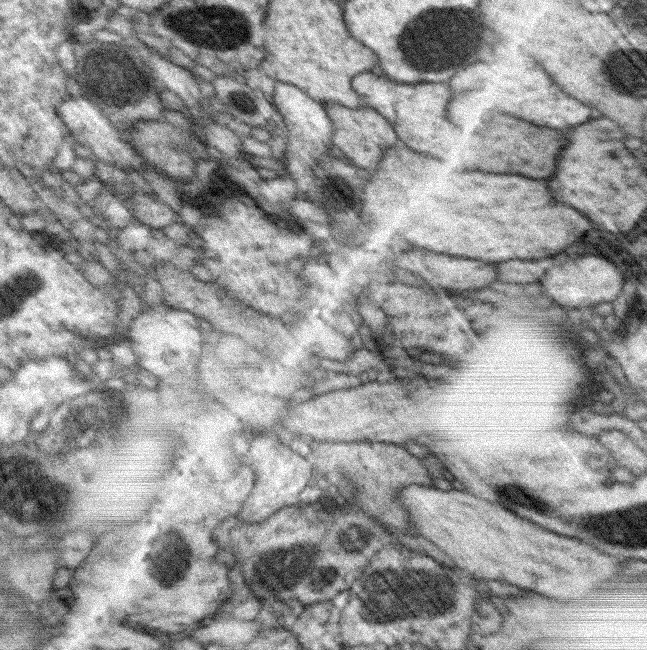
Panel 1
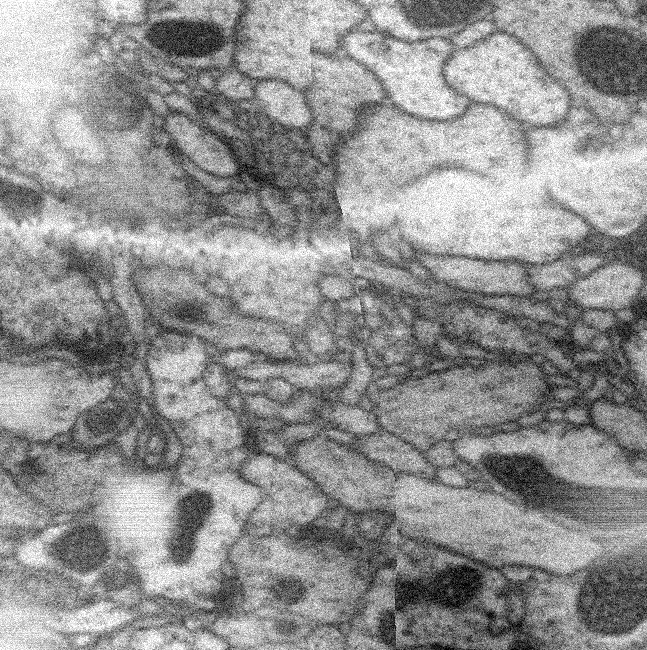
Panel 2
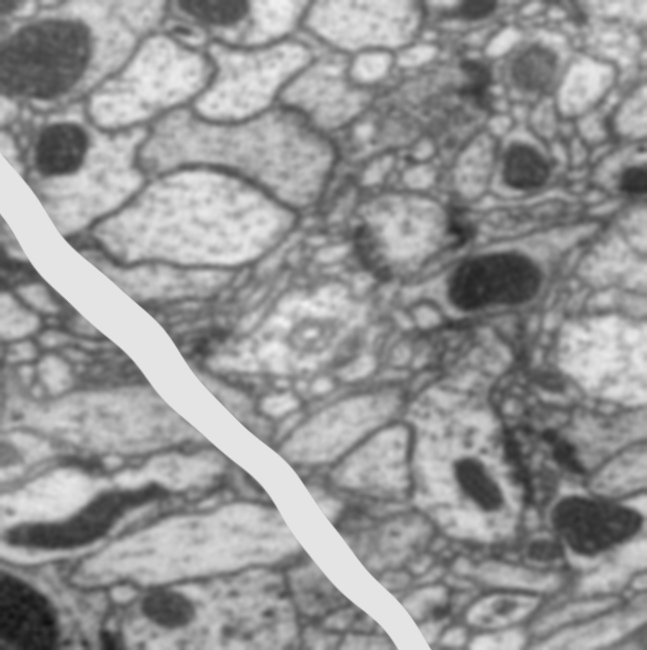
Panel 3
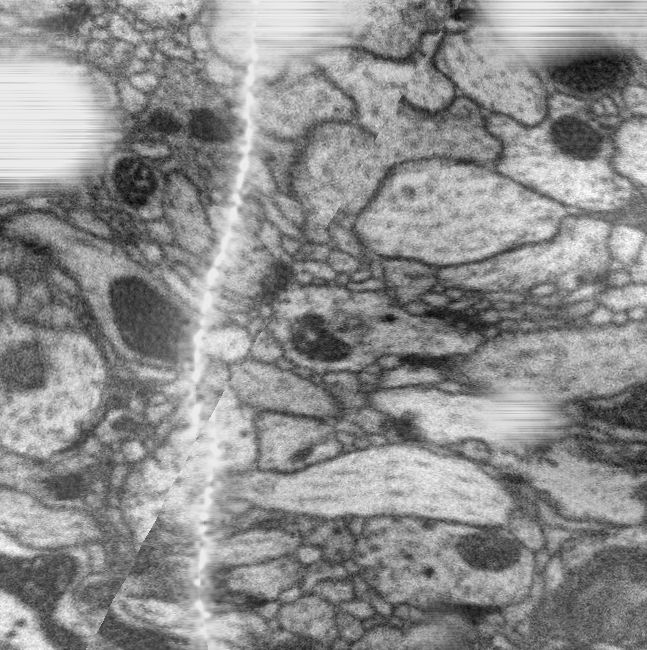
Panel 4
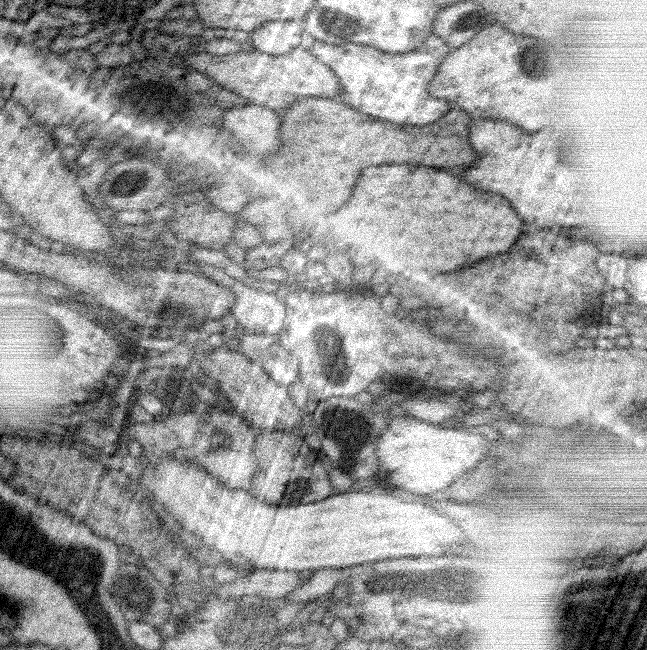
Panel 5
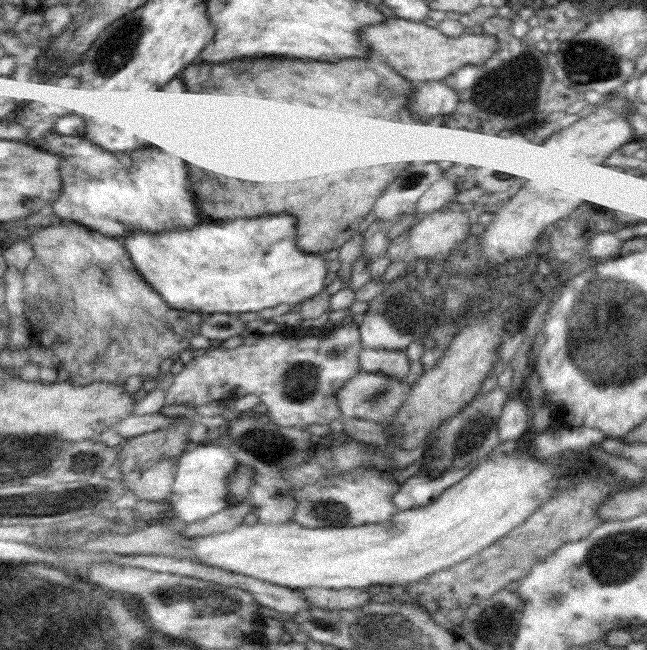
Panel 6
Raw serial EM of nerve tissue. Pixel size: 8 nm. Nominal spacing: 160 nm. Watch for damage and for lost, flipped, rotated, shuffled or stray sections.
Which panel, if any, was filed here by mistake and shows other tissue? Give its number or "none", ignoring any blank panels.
none

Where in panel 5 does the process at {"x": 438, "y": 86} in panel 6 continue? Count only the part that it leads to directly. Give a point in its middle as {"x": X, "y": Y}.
{"x": 259, "y": 128}

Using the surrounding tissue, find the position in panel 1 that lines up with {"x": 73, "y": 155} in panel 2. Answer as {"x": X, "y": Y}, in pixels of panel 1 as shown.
{"x": 63, "y": 124}

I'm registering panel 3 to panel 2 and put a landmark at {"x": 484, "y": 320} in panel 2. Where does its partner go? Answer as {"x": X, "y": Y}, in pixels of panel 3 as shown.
{"x": 185, "y": 327}

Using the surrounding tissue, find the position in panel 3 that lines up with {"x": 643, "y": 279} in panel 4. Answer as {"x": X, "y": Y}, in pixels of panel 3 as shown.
{"x": 5, "y": 331}

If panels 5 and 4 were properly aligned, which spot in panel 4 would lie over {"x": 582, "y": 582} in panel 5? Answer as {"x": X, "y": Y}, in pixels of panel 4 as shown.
{"x": 598, "y": 534}

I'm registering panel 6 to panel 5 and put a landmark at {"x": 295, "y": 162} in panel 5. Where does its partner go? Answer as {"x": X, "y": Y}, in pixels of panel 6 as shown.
{"x": 349, "y": 190}

